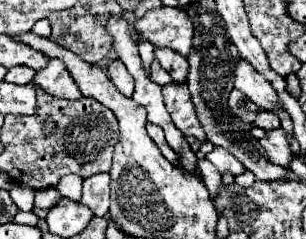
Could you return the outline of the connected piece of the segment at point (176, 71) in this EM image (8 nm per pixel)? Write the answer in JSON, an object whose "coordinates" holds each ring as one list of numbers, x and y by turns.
{"coordinates":[[155,49,155,59,161,63,163,69,167,69,173,77,175,83,185,83,187,81,187,59,179,53,171,53,171,49]]}

